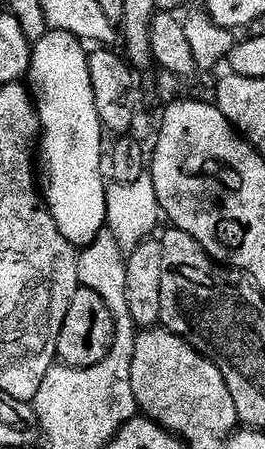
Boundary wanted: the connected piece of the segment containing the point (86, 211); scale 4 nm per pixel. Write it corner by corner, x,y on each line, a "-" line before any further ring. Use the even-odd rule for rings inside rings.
47,30
45,34
33,44
28,72
28,90
38,108
40,191
60,233
75,249
81,249
96,241
106,227
104,128
96,113
92,73
88,73
90,56
83,40
63,31

